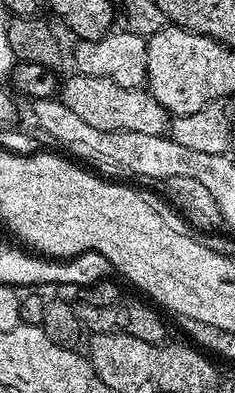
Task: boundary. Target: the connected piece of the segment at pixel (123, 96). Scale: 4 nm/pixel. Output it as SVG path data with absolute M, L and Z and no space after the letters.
M72 73L68 80L58 87L58 98L66 105L66 109L78 113L86 125L103 131L121 131L122 133L150 133L163 135L169 130L170 116L168 110L146 89L135 87L126 89L126 85L118 85L106 77L94 77Z

